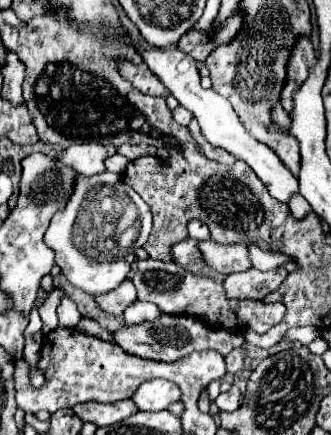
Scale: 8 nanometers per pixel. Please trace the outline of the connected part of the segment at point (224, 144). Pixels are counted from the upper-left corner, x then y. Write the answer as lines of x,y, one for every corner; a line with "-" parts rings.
165,49
165,51
139,51
143,61
149,65
149,69
161,79
161,83
167,87
167,91
171,95
177,97
179,105
183,105
185,109
191,109
191,113
197,117
201,132
205,138
215,147
221,147
225,151
229,151
235,159
245,161
255,175
263,181
263,185
267,187
267,191
271,193
271,197
287,203
291,193
297,193
299,185
297,179
291,175
291,171
279,161
279,157
275,155
273,149
269,149
267,145
259,143
251,133
247,133
247,129
243,127
243,123
239,121
237,113
233,111
231,103
217,95
213,89
203,89
199,83
199,69
193,57
189,57
187,53
183,53
181,49

